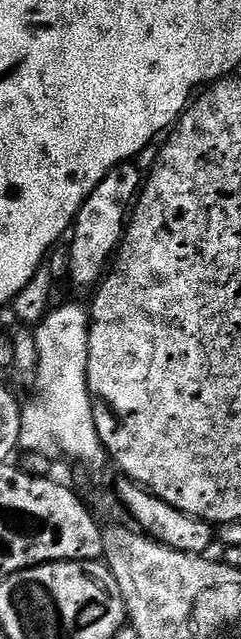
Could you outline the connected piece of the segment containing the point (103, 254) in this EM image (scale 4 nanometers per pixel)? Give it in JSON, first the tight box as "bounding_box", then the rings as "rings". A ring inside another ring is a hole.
{"bounding_box":[70,161,144,286],"rings":[[[129,161],[121,166],[113,166],[78,209],[77,219],[72,227],[74,239],[70,242],[70,262],[74,265],[74,278],[82,286],[88,285],[94,277],[97,279],[103,273],[102,265],[111,261],[121,243],[128,211],[144,182],[143,171],[141,174],[134,165],[133,161]]]}

